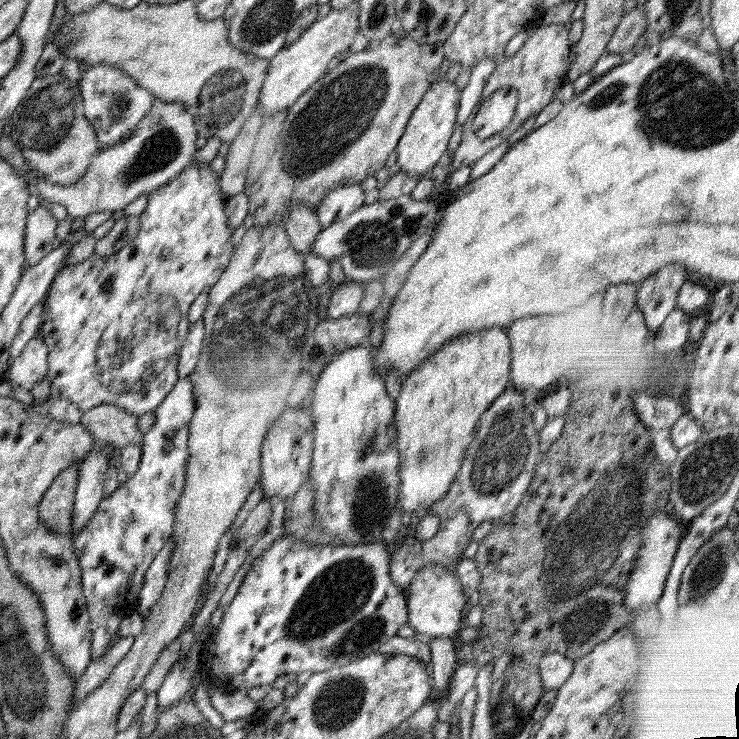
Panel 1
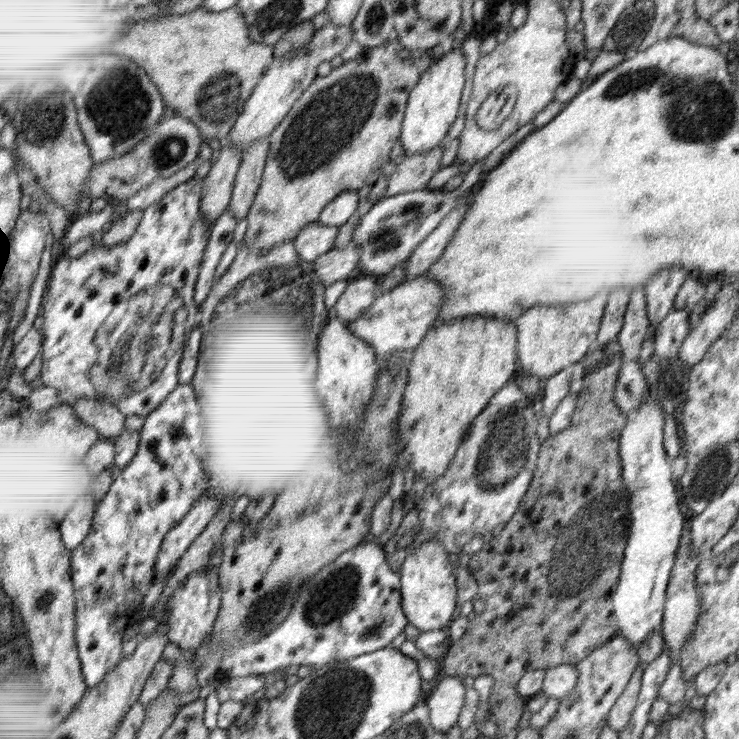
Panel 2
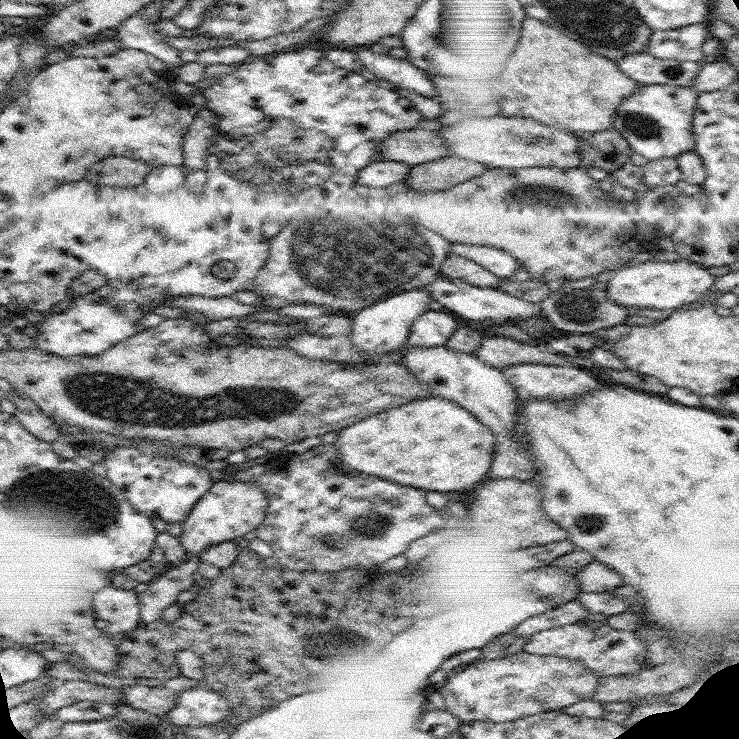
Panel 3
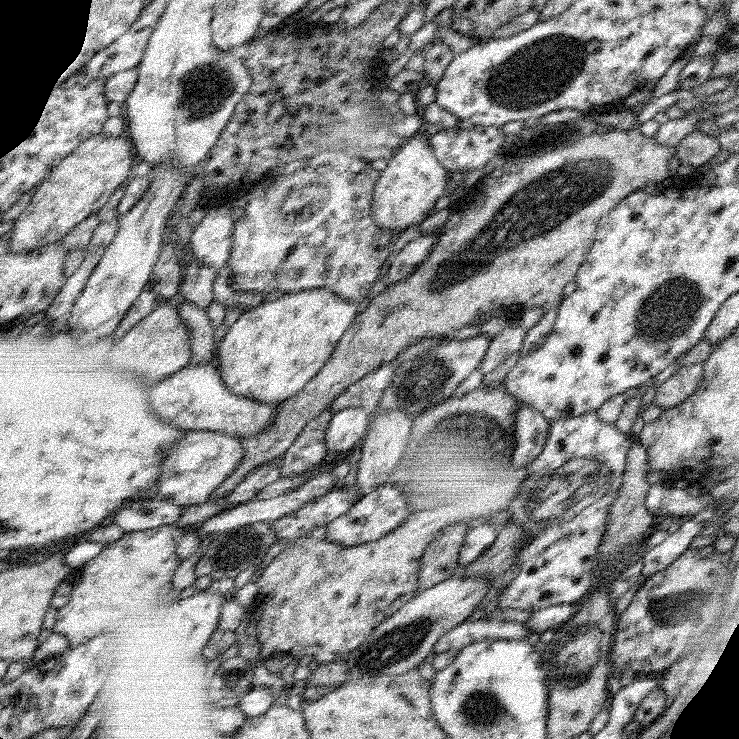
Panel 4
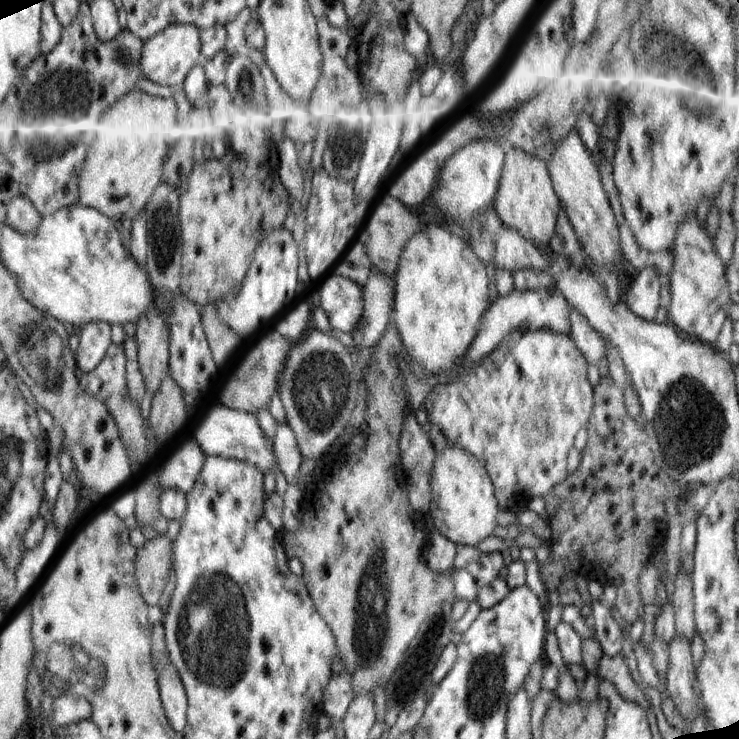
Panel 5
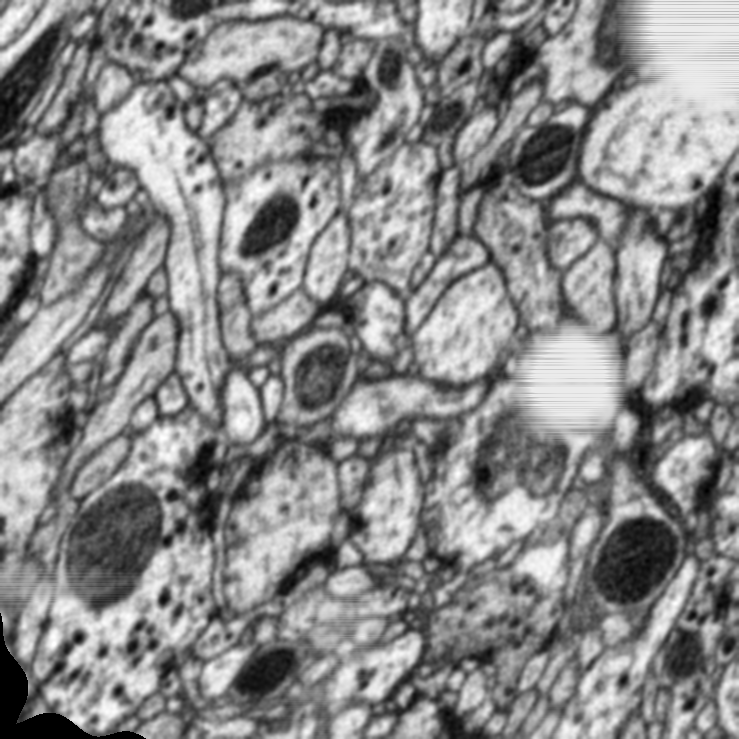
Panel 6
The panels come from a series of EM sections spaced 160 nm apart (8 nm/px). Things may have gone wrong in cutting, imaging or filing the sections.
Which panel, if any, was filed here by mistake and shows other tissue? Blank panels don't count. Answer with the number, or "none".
none

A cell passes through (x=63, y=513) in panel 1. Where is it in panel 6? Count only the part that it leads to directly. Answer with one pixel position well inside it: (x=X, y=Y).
(x=91, y=476)

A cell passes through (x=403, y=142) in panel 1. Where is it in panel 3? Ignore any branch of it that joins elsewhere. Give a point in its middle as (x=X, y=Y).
(x=668, y=286)

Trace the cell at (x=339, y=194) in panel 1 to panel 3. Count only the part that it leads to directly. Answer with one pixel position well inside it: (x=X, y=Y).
(x=498, y=264)

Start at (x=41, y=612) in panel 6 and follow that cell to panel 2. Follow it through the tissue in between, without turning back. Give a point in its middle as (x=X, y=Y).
(x=76, y=526)

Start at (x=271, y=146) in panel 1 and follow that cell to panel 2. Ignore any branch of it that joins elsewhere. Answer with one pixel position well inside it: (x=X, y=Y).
(x=252, y=168)

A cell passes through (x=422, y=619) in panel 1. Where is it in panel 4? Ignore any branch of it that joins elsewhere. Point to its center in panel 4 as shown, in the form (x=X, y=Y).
(x=406, y=193)

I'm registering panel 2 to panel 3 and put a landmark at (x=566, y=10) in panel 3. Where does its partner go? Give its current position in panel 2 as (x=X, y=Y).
(x=158, y=15)

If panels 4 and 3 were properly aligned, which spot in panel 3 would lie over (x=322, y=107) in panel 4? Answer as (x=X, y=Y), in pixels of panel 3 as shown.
(x=255, y=607)

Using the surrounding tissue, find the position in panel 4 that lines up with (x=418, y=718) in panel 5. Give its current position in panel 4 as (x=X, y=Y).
(x=604, y=100)

